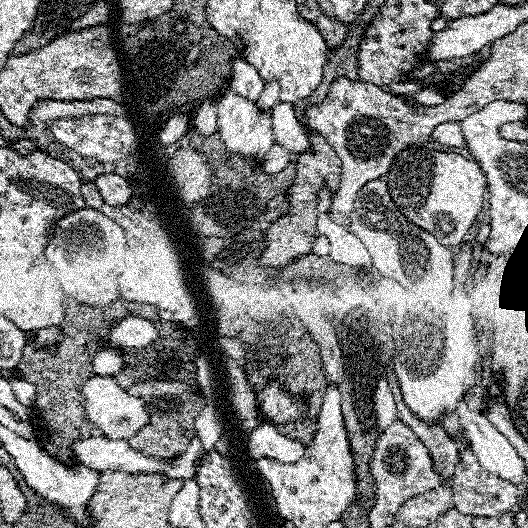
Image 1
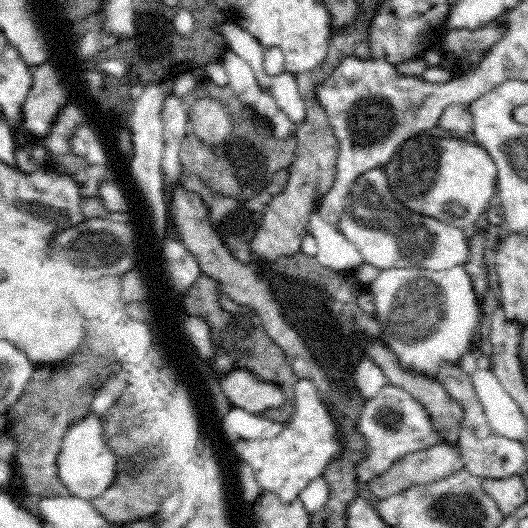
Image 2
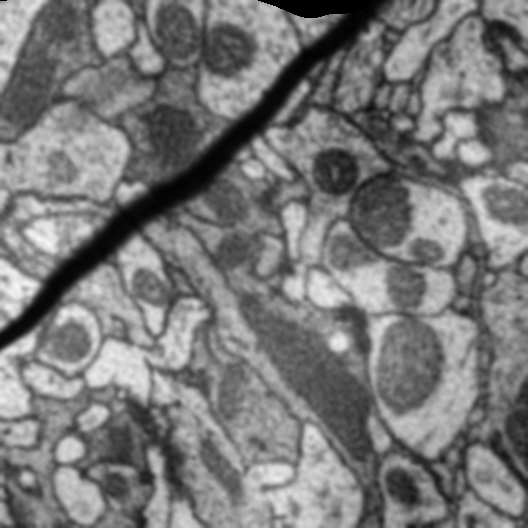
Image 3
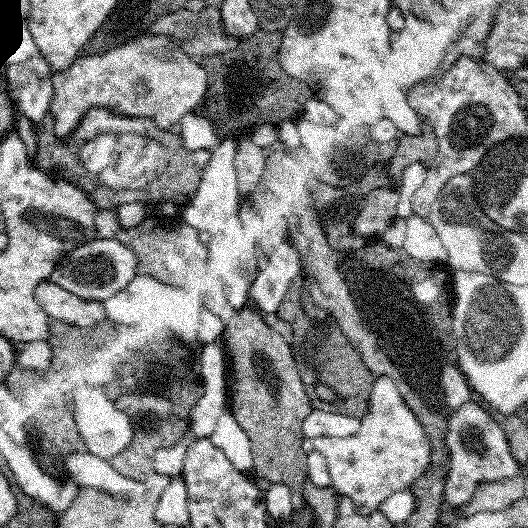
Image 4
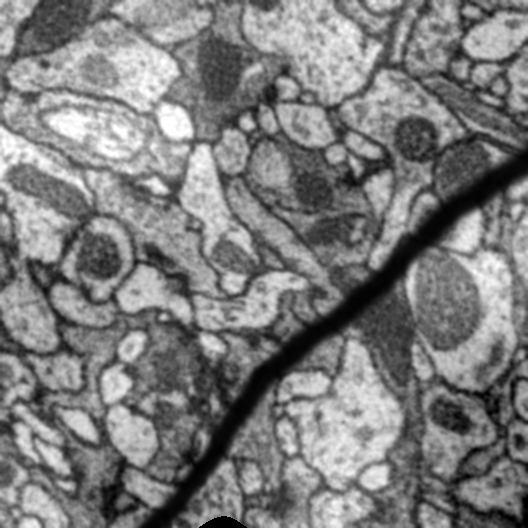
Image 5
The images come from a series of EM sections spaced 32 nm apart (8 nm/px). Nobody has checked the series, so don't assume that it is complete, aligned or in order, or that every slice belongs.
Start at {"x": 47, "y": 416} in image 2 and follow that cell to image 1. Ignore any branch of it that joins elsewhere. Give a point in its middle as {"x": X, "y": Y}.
{"x": 58, "y": 374}

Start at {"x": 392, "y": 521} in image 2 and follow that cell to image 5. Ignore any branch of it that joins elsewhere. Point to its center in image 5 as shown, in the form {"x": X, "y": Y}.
{"x": 507, "y": 486}

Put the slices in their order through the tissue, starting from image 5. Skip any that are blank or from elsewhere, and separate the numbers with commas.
5, 3, 4, 1, 2

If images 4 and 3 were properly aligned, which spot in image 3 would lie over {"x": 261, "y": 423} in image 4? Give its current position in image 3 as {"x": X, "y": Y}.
{"x": 221, "y": 513}

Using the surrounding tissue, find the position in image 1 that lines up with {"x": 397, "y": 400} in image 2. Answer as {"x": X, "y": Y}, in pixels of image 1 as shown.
{"x": 402, "y": 437}

